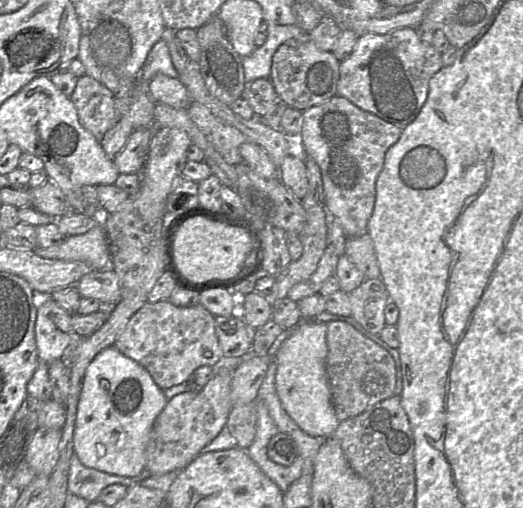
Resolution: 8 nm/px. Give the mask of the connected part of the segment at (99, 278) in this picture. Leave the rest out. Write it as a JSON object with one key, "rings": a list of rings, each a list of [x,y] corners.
{"rings":[[[112,268],[93,270],[75,285],[81,297],[97,299],[103,307],[114,307],[121,298],[119,278]]]}

